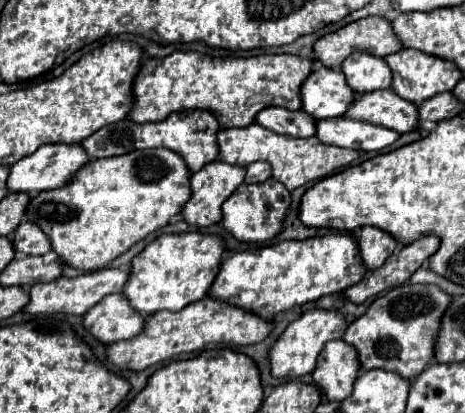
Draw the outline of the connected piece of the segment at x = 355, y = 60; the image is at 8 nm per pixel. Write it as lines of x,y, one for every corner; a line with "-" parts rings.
355,51
343,61
343,73
357,93
389,89
393,81
393,73
385,59
363,51

